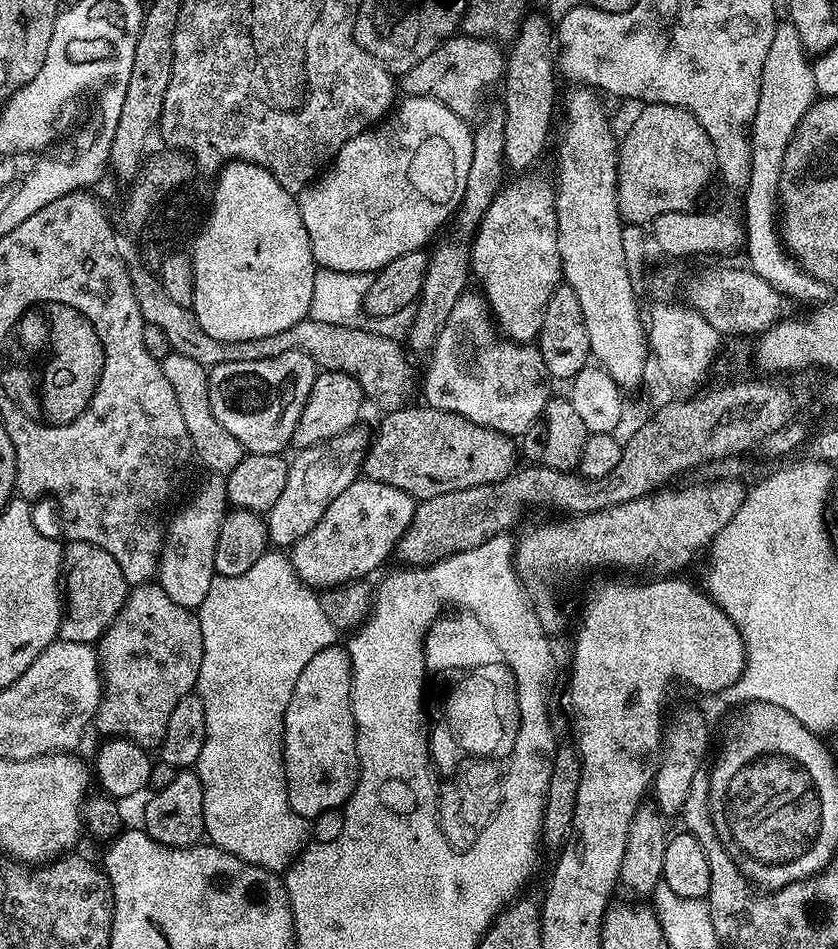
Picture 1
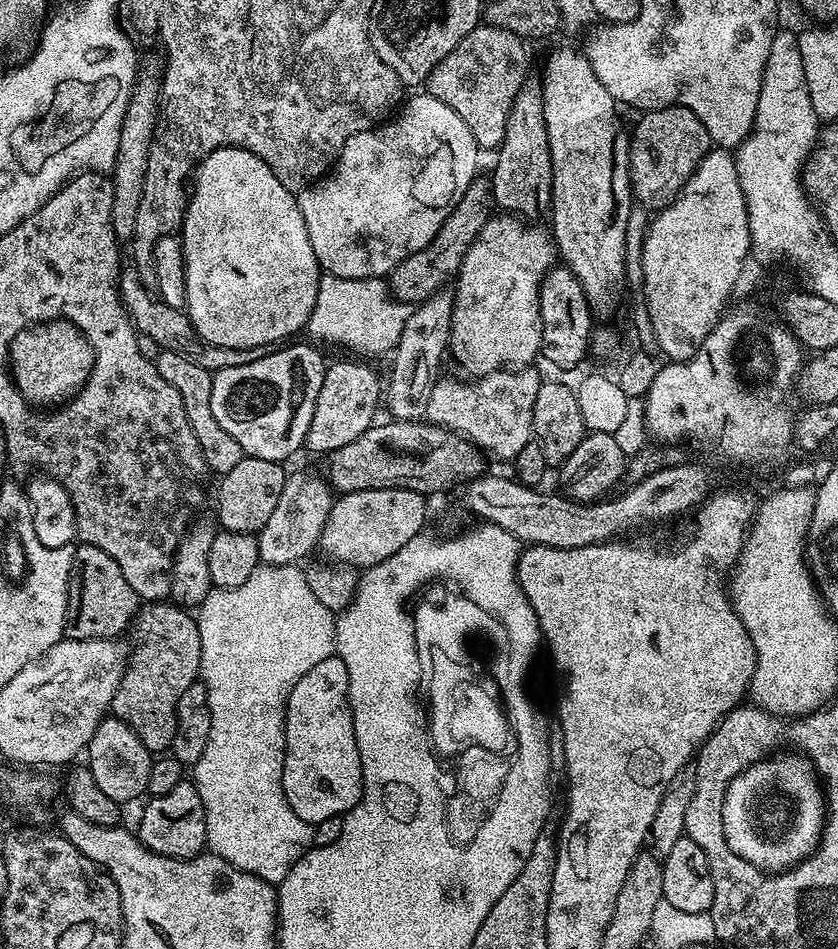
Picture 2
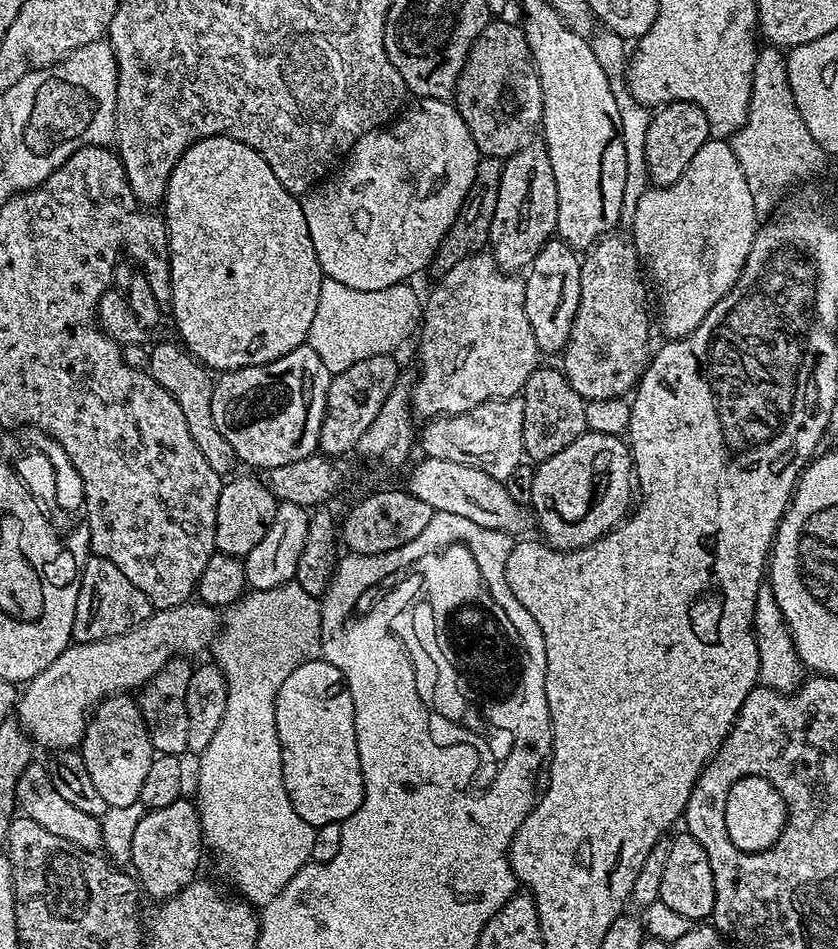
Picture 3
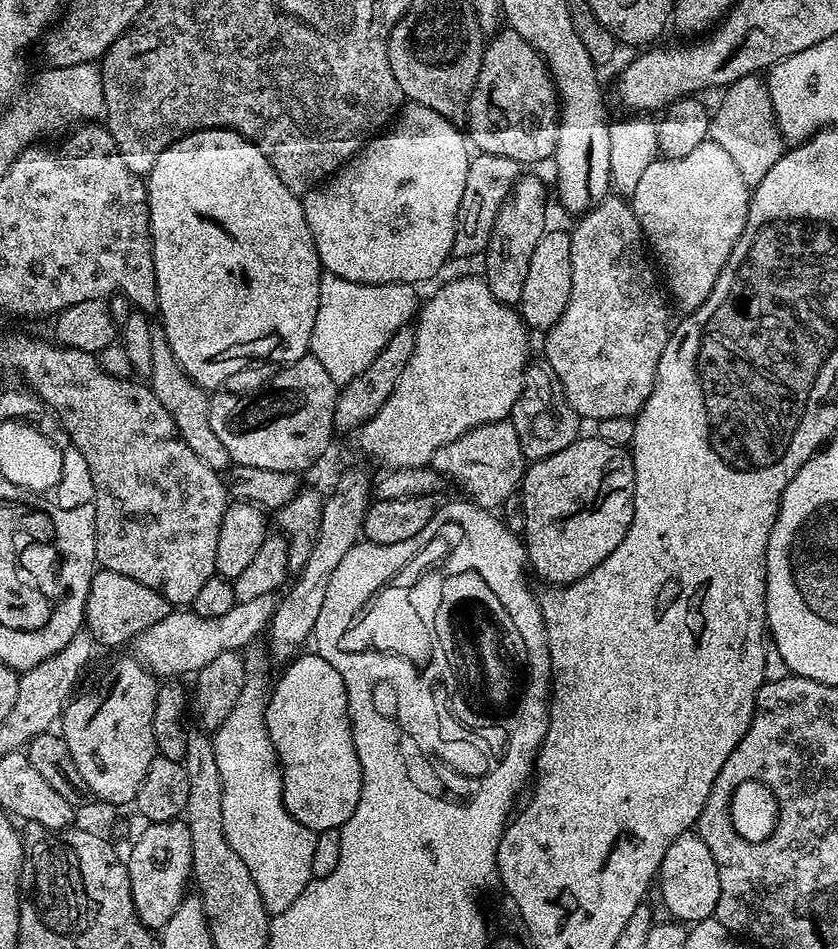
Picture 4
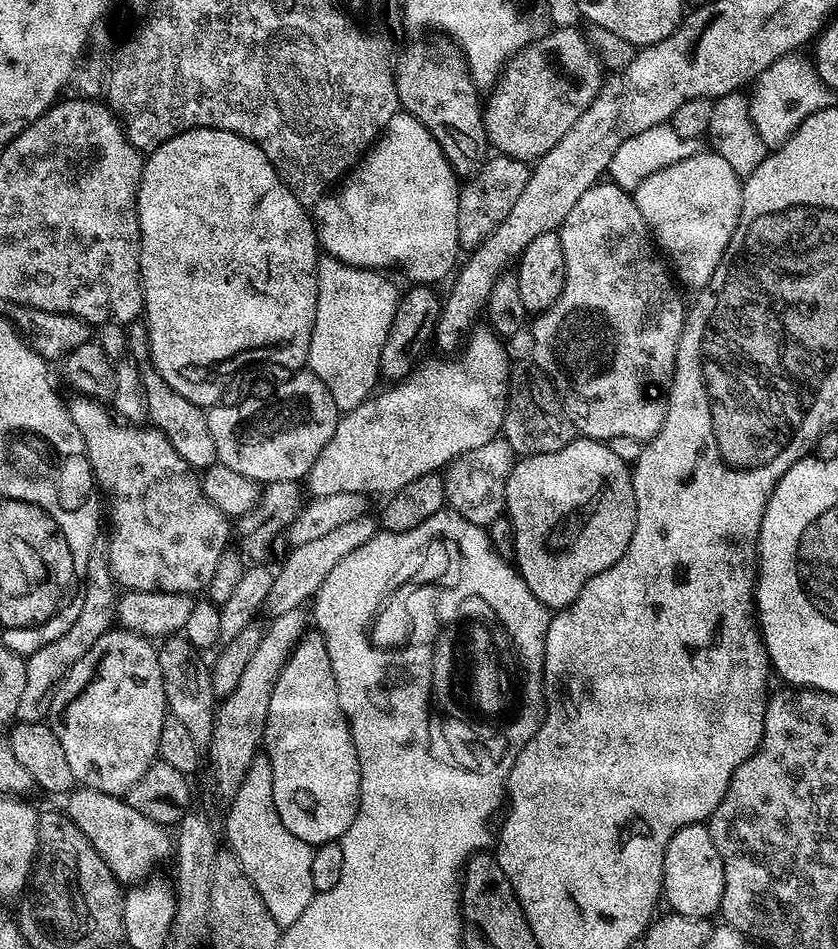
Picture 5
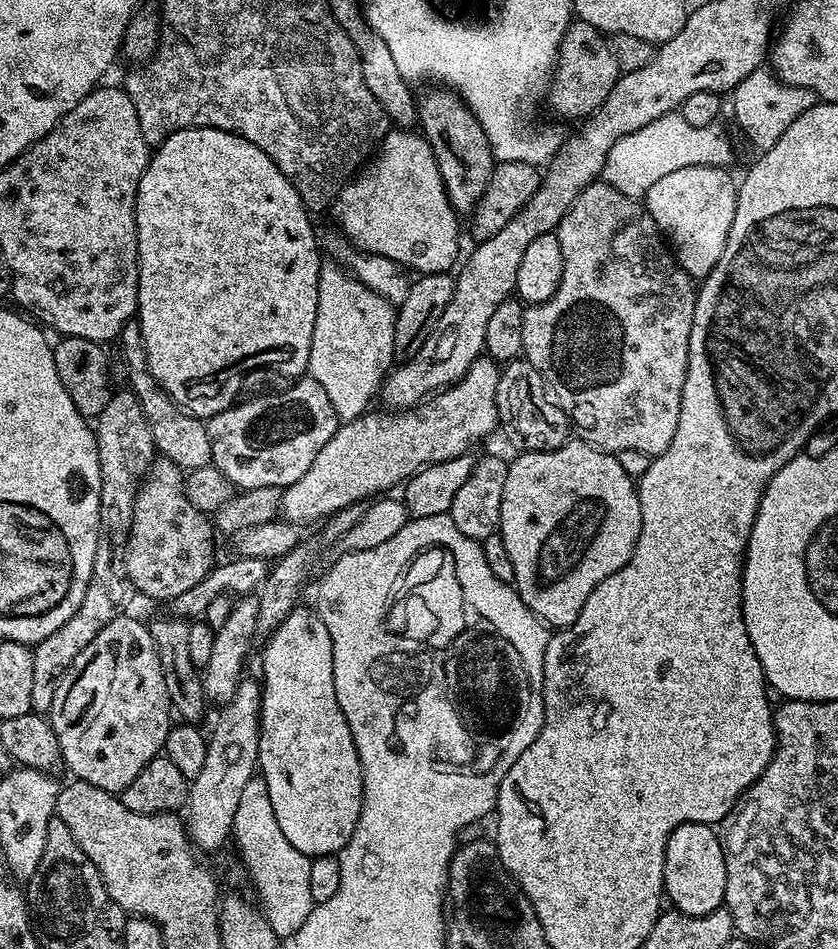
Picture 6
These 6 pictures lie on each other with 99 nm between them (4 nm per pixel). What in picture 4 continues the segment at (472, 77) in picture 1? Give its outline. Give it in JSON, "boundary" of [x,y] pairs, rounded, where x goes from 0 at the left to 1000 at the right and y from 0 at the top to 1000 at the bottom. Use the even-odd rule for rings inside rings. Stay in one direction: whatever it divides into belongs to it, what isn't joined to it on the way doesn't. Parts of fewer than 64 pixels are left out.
{"boundary":[[[603,28],[600,33],[588,42],[586,39],[578,47],[575,70],[570,74],[568,90],[558,104],[557,142],[567,155],[569,152],[573,160],[613,166],[622,175],[640,173],[643,169],[658,170],[663,159],[668,133],[668,106],[663,91],[659,86],[659,78],[648,60],[635,52],[632,44],[623,40],[623,36],[609,28]]]}

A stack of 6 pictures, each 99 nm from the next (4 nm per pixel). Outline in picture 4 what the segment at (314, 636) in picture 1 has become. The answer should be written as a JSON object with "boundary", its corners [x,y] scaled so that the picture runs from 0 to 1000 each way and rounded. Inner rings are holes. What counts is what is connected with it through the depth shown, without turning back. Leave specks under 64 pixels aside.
{"boundary":[[[297,690],[294,695],[289,731],[284,731],[284,740],[282,746],[274,748],[274,757],[270,757],[270,761],[265,761],[265,765],[258,768],[253,776],[253,785],[259,800],[261,819],[265,820],[266,877],[279,898],[298,918],[317,960],[328,963],[341,959],[341,955],[346,955],[351,946],[356,946],[356,942],[360,942],[360,938],[365,938],[368,930],[371,930],[374,922],[370,914],[371,905],[375,904],[377,878],[356,866],[340,851],[338,812],[315,760],[320,718],[317,719],[311,708],[309,693]]]}

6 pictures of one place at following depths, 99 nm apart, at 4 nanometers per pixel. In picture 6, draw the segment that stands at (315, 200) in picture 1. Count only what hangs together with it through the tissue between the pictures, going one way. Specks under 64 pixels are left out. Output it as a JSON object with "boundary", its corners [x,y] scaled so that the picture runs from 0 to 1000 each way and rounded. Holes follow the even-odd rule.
{"boundary":[[[464,137],[458,142],[457,148],[451,153],[452,159],[447,161],[431,176],[430,180],[406,199],[405,207],[401,208],[399,214],[395,216],[394,224],[399,231],[406,235],[405,243],[409,246],[412,250],[428,264],[438,266],[440,270],[455,270],[456,272],[465,272],[471,278],[476,278],[479,282],[483,285],[490,285],[493,288],[505,289],[507,287],[535,287],[538,283],[538,278],[544,274],[544,264],[549,261],[549,236],[547,233],[547,226],[537,217],[535,212],[535,204],[530,200],[530,193],[527,192],[527,183],[523,179],[523,171],[518,166],[518,158],[511,152],[511,149],[506,146],[505,142],[496,137]]]}

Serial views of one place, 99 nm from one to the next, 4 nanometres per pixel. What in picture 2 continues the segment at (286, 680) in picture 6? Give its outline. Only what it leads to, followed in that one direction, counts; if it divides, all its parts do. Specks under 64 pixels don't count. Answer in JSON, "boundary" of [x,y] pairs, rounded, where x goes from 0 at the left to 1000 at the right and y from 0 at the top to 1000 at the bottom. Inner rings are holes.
{"boundary":[[[402,690],[389,693],[388,697],[379,698],[369,709],[362,710],[346,728],[344,741],[340,744],[340,797],[339,810],[337,811],[337,828],[340,832],[341,843],[351,857],[374,870],[389,866],[389,862],[400,860],[409,861],[430,843],[434,836],[434,821],[432,820],[432,807],[430,806],[430,796],[427,795],[427,782],[422,778],[422,761],[420,760],[420,743],[415,736],[415,707],[413,698],[408,698]]]}

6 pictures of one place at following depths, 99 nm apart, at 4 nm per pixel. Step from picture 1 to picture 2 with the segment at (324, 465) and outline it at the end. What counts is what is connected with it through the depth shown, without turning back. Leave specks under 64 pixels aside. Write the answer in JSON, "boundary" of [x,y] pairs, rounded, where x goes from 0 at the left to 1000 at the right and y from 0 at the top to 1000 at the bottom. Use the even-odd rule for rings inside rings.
{"boundary":[[[345,501],[337,512],[337,522],[332,524],[332,533],[327,533],[327,542],[322,542],[317,554],[313,554],[308,562],[311,595],[332,597],[360,591],[358,589],[371,577],[376,579],[381,574],[397,526],[399,518],[390,505]]]}

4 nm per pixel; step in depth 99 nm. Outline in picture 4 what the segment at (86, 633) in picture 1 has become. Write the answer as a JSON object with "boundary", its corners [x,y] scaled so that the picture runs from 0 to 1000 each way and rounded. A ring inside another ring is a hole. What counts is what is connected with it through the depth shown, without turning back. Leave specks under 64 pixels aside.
{"boundary":[[[119,599],[111,602],[107,622],[100,640],[103,664],[115,673],[116,680],[148,679],[161,675],[184,655],[193,655],[203,644],[203,638],[193,626],[179,622],[179,617],[169,617],[169,613],[160,613],[160,609],[150,609],[150,605],[136,605],[136,601]]]}

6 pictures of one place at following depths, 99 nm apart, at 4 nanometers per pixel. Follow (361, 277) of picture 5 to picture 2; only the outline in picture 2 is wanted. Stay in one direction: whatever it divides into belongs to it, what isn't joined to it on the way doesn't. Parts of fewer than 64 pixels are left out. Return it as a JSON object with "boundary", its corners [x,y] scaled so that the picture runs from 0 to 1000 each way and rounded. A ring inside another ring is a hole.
{"boundary":[[[387,289],[365,350],[391,362],[412,362],[425,371],[463,373],[471,368],[475,356],[480,356],[480,344],[484,344],[488,328],[488,321],[474,316],[457,294],[424,295]]]}

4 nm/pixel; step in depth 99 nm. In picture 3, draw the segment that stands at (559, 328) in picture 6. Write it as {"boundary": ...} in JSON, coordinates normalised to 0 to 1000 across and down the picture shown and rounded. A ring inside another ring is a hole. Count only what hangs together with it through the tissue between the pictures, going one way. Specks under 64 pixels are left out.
{"boundary":[[[727,247],[724,249],[717,249],[705,261],[700,262],[699,269],[696,271],[692,279],[690,331],[685,335],[685,348],[680,354],[680,360],[673,366],[671,372],[671,378],[673,378],[673,384],[671,383],[672,394],[680,403],[680,407],[685,407],[685,411],[690,411],[690,415],[698,424],[704,421],[739,421],[748,418],[758,410],[759,406],[763,405],[764,396],[768,393],[768,389],[776,378],[776,367],[773,371],[773,314],[776,318],[776,303],[771,298],[771,288],[753,252],[748,248],[735,248]]]}

